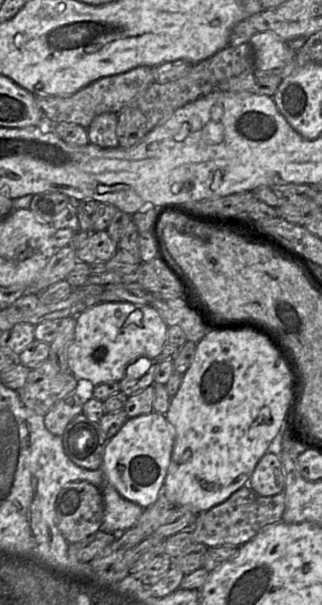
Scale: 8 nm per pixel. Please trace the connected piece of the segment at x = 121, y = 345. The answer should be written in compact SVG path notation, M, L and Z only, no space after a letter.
M99 302L77 316L74 337L67 348L67 362L76 379L85 379L94 386L110 381L120 381L126 368L137 358L147 357L155 362L167 344L168 325L151 305L136 305L130 302Z

